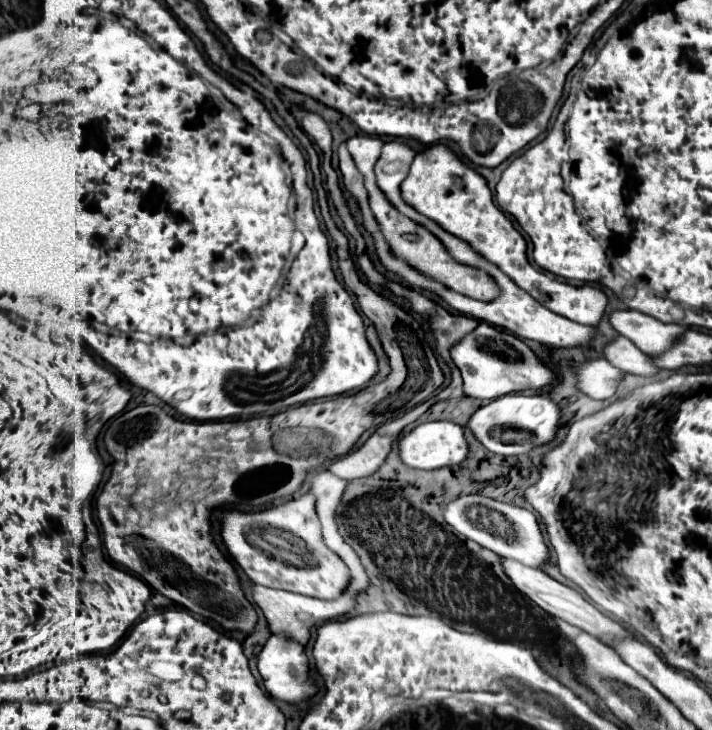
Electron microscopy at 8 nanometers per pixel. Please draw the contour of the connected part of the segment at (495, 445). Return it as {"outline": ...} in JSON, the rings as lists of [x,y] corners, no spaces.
{"outline":[[[510,393],[480,407],[470,417],[466,427],[488,451],[506,457],[506,455],[522,455],[532,451],[534,447],[550,443],[556,435],[558,421],[560,421],[560,407],[552,403],[548,397]]]}

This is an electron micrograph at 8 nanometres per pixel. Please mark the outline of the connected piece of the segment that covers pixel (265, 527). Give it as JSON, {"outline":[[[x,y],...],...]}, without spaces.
{"outline":[[[310,493],[264,511],[224,511],[220,537],[230,559],[254,581],[318,599],[336,599],[348,585],[346,565],[324,547]]]}

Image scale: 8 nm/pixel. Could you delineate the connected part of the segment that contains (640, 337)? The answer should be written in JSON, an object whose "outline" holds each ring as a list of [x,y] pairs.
{"outline":[[[612,311],[608,321],[618,335],[630,339],[646,355],[662,353],[674,337],[686,331],[682,325],[664,325],[658,323],[658,319],[636,311]]]}

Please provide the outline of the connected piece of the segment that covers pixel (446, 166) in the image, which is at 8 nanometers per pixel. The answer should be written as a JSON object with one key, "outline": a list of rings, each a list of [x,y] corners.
{"outline":[[[432,145],[428,149],[416,153],[416,157],[414,157],[414,161],[410,165],[410,173],[400,185],[400,195],[402,195],[406,205],[416,209],[420,215],[432,219],[434,223],[438,223],[444,231],[448,231],[448,233],[456,235],[458,239],[466,241],[478,255],[482,255],[490,263],[498,265],[498,269],[504,271],[518,287],[522,287],[522,291],[526,291],[530,297],[534,297],[540,305],[548,307],[556,315],[562,315],[562,317],[572,319],[572,321],[582,323],[582,325],[596,325],[602,319],[604,309],[606,309],[606,301],[608,301],[606,295],[600,289],[594,289],[594,287],[588,287],[588,285],[574,287],[574,285],[556,281],[556,277],[532,267],[528,263],[528,259],[526,259],[526,241],[524,241],[522,233],[516,231],[514,223],[502,211],[498,211],[498,207],[492,203],[492,193],[490,193],[490,189],[486,185],[486,179],[482,175],[478,175],[476,171],[472,171],[468,165],[464,165],[460,161],[460,157],[454,151],[450,151],[448,147]]]}

